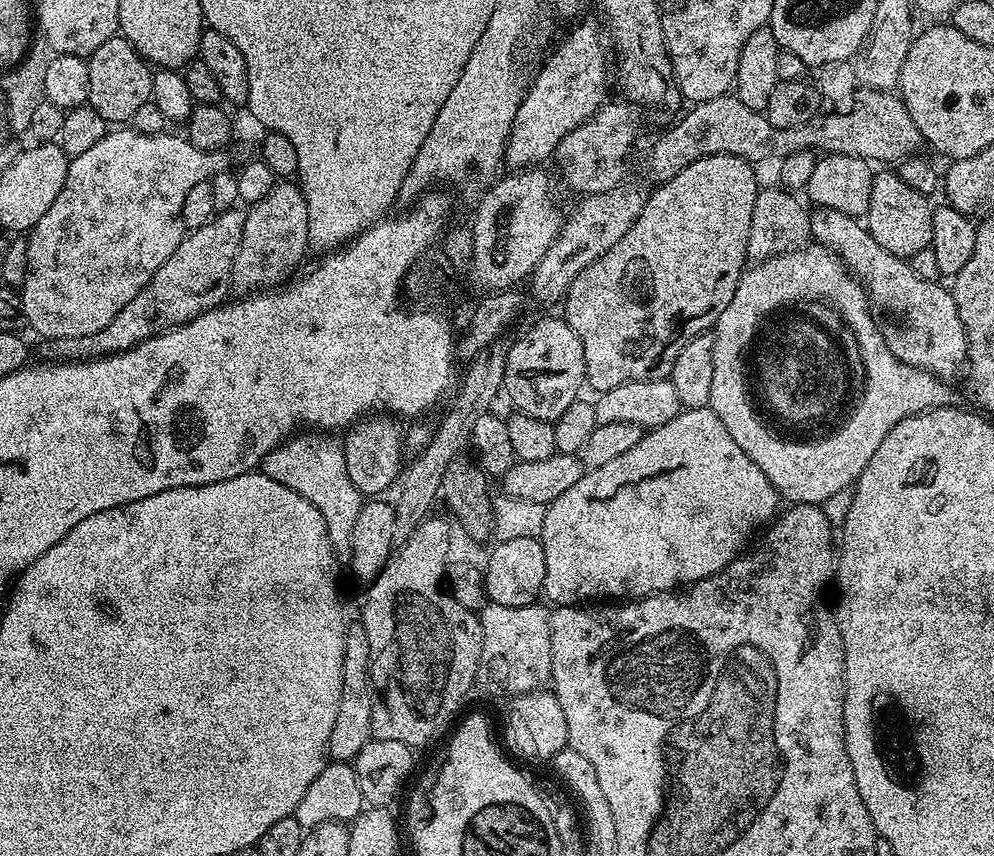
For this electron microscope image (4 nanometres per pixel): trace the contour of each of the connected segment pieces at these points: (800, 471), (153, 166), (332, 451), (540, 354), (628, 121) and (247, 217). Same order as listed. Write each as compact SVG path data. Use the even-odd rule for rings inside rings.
M808 242L799 250L784 252L781 256L771 256L769 260L761 260L745 267L734 290L734 298L730 298L730 306L722 310L711 335L714 338L714 378L710 385L712 412L718 414L722 426L726 426L726 431L730 433L730 438L734 438L738 446L742 446L746 458L750 458L750 462L754 462L754 466L758 466L758 470L762 470L762 474L770 478L770 482L781 497L792 504L827 505L827 500L834 499L839 492L847 493L855 485L862 470L866 470L870 458L874 458L874 450L882 446L882 438L886 438L886 434L890 434L892 427L902 422L902 418L917 416L919 412L931 408L954 408L961 403L960 396L952 389L951 383L937 380L926 370L902 362L894 354L894 350L890 350L890 346L884 341L877 317L870 311L870 300L860 281L840 263L836 253L823 244ZM795 300L825 300L829 305L839 304L847 313L848 320L851 321L852 327L856 328L861 340L858 346L862 350L860 360L864 366L862 389L867 400L863 400L864 404L860 407L859 415L852 418L846 428L837 432L831 431L821 440L783 440L772 432L766 432L759 414L752 409L752 402L748 398L748 376L744 373L744 355L747 354L760 323L775 308L780 308L783 304L792 304Z
M116 126L105 132L102 138L98 138L98 142L94 142L94 146L90 146L90 150L69 159L68 173L62 194L58 194L58 198L54 198L50 210L46 210L46 214L42 214L42 218L38 218L38 222L26 236L28 269L26 270L26 282L19 293L18 300L24 309L24 318L29 329L32 327L40 336L49 336L49 341L52 342L89 336L98 334L98 330L106 330L106 326L110 326L110 322L114 322L114 318L118 318L118 314L126 306L126 302L131 302L152 281L154 274L158 274L158 266L162 266L162 262L166 262L166 258L170 258L170 254L174 254L174 250L178 250L178 242L182 242L186 235L186 229L182 222L182 202L186 202L186 193L190 191L190 186L203 180L211 181L216 173L227 172L233 165L231 158L227 156L227 151L203 152L198 150L197 146L192 145L183 135L171 136L170 132L168 130L153 133L137 132L131 126Z
M293 435L270 455L265 456L262 470L270 478L274 478L274 482L282 482L282 486L290 486L290 490L302 494L302 498L306 498L306 502L310 502L314 510L322 514L332 550L336 553L336 563L344 566L349 563L352 555L354 522L358 522L362 497L354 482L350 482L350 474L346 474L346 458L341 441L331 440L328 436L331 435Z
M559 315L556 316L548 316L545 320L538 321L516 345L513 343L509 347L503 386L506 396L508 392L509 398L512 399L513 409L530 414L530 418L542 418L553 422L566 411L566 406L578 399L581 395L580 387L583 389L586 384L582 342L568 321Z
M606 102L582 126L570 130L556 147L554 160L564 167L568 184L579 194L605 192L625 183L628 155L636 144L636 116L627 103Z
M277 182L257 204L251 205L245 211L242 226L242 242L238 242L238 254L232 267L232 284L240 287L241 293L248 294L253 290L267 290L277 287L293 275L292 268L301 267L300 259L304 251L309 251L308 243L308 214L304 191L296 182Z

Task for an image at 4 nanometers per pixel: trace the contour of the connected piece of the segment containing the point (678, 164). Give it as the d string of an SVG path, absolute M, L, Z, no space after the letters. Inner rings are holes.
M864 90L857 95L856 105L848 114L824 112L817 114L814 119L804 122L799 126L782 127L774 126L764 117L763 112L755 112L746 102L742 102L734 94L710 98L701 104L693 103L692 108L673 128L668 128L653 144L648 152L648 176L647 179L653 185L664 184L670 178L674 178L686 166L698 162L703 156L737 156L749 162L756 160L773 160L779 162L790 154L815 151L822 154L836 153L836 148L844 148L844 154L851 156L862 156L869 162L885 160L885 165L892 166L908 157L917 155L920 147L925 147L924 135L914 126L914 118L906 110L903 99L891 91L874 92Z

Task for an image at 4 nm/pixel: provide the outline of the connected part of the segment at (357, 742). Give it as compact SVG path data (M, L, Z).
M363 622L349 623L344 629L344 653L342 654L342 702L338 702L338 722L330 730L328 754L336 762L355 761L358 750L373 739L372 734L372 679L368 677L370 666L370 638Z

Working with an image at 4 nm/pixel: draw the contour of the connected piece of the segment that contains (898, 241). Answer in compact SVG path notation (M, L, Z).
M877 171L872 177L870 190L870 206L866 213L868 232L886 250L895 256L905 258L918 254L918 250L926 250L932 243L932 209L929 197L918 194L911 186L902 182L899 171Z

